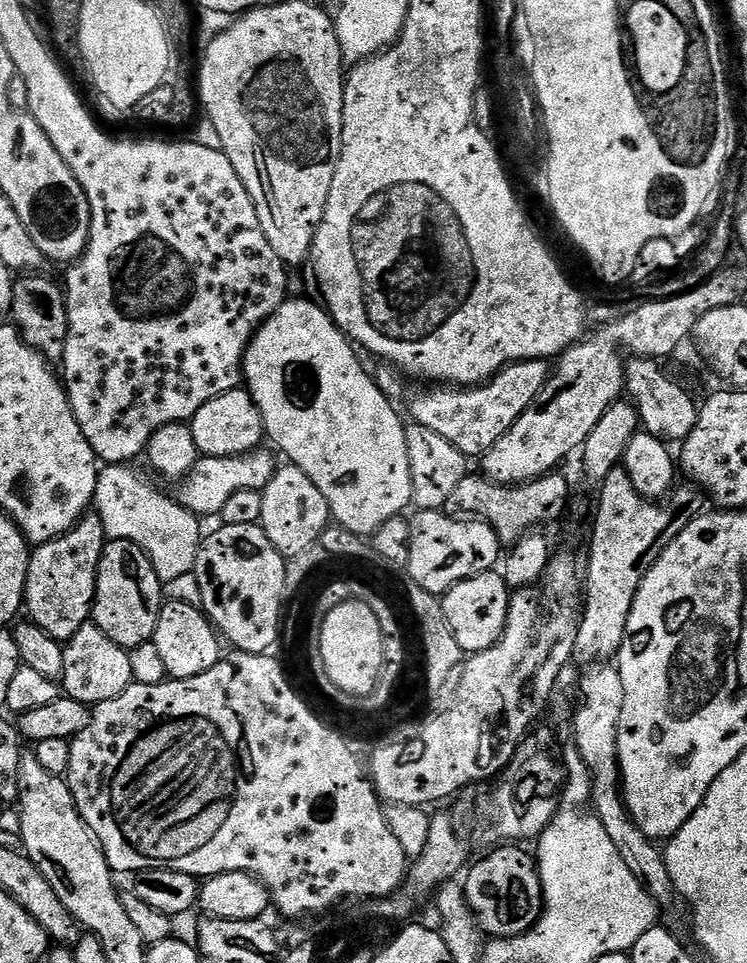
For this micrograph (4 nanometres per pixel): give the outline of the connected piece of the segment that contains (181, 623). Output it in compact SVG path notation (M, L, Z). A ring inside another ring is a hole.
M172 600L161 603L158 626L154 630L151 643L158 646L158 655L166 666L168 676L174 680L194 678L198 674L206 674L222 659L220 652L221 637L213 623L195 603L187 604L184 600Z

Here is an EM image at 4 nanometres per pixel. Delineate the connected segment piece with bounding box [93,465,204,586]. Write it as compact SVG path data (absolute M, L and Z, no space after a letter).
M105 465L97 471L93 509L102 520L105 537L139 546L150 558L161 585L168 586L193 573L204 537L203 523L178 500L152 488L130 469L127 465Z

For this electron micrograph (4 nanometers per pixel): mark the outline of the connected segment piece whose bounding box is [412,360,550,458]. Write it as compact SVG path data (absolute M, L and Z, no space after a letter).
M523 360L509 364L493 376L487 384L479 386L432 386L428 393L420 392L412 400L412 416L423 430L434 430L442 434L450 446L454 446L463 456L483 458L518 422L527 408L533 407L536 396L546 386L550 375L547 360Z

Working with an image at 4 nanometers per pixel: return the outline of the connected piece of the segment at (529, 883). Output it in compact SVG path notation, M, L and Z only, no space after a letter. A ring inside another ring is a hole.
M493 847L489 856L482 857L467 869L462 880L465 900L479 924L479 931L492 938L509 940L526 934L540 918L544 899L540 872L536 869L533 853L520 848L523 847Z

